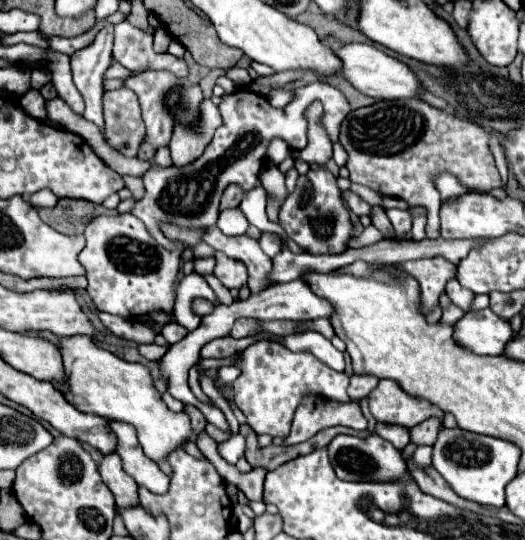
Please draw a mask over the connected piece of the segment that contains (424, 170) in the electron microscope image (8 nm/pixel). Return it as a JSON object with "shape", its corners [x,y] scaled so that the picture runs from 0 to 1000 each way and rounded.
{"shape":[[[764,181],[764,185],[726,185],[710,196],[699,200],[684,200],[672,204],[657,226],[650,230],[650,248],[646,259],[653,267],[653,274],[665,285],[661,296],[661,311],[669,319],[665,333],[691,341],[714,356],[726,356],[733,363],[752,363],[771,370],[783,385],[790,381],[806,381],[813,389],[813,441],[832,444],[836,433],[836,356],[825,344],[825,330],[844,319],[855,315],[859,322],[867,322],[886,344],[912,352],[912,356],[931,356],[939,348],[954,348],[954,326],[943,311],[943,296],[939,285],[931,278],[931,244],[920,241],[916,233],[890,226],[882,219],[859,215],[813,189],[806,189],[802,181]]]}

